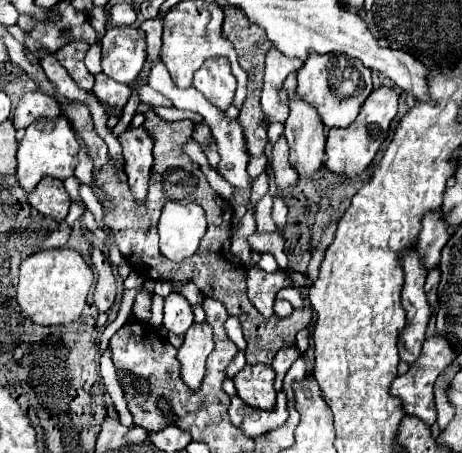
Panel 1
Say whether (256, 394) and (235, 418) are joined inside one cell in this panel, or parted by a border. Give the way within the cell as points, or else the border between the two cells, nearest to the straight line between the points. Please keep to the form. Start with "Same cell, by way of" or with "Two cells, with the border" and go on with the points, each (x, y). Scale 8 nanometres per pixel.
Two cells, with the border (237, 395), (248, 406), (253, 406), (259, 409), (259, 411), (272, 411), (277, 404), (277, 393)

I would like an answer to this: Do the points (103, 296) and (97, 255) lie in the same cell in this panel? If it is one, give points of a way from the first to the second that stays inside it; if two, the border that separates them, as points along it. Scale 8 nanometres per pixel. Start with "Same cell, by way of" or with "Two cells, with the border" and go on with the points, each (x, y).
Same cell, by way of (103, 291), (100, 268)

